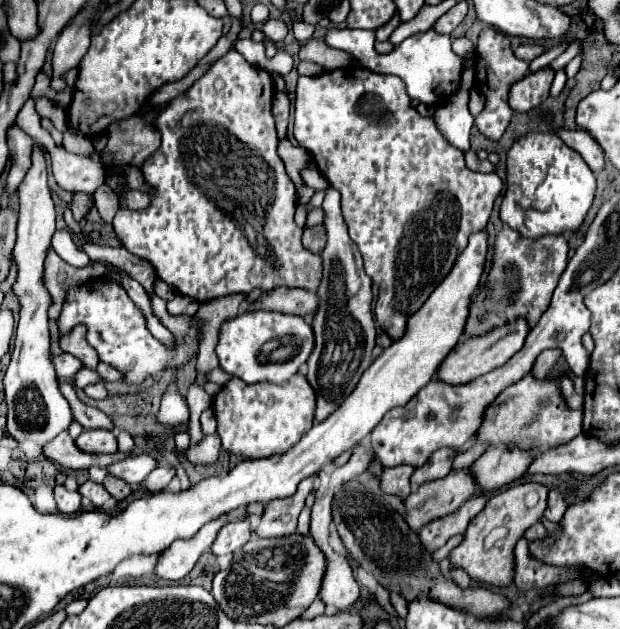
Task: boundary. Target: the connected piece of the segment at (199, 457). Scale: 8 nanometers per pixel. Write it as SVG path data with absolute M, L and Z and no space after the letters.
M206 435L198 445L190 445L186 451L188 461L196 465L210 465L218 459L220 453L220 437L218 435Z

